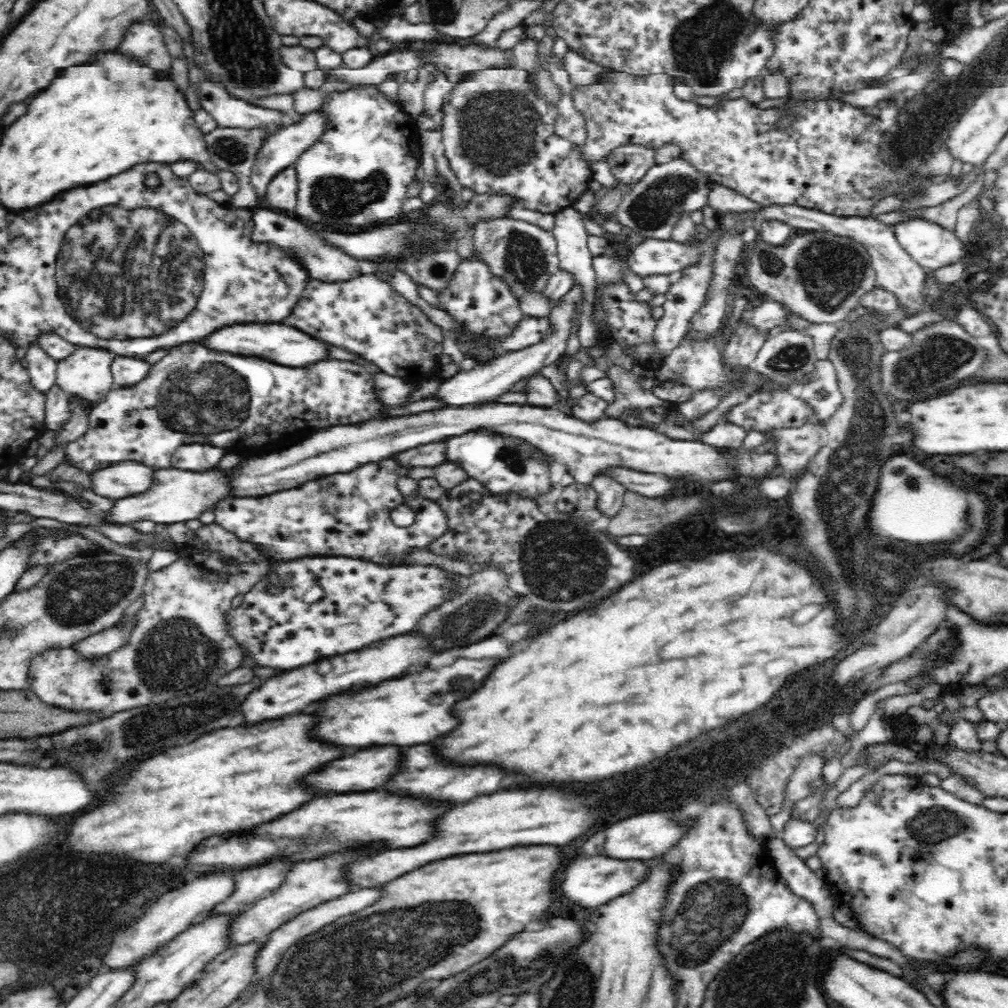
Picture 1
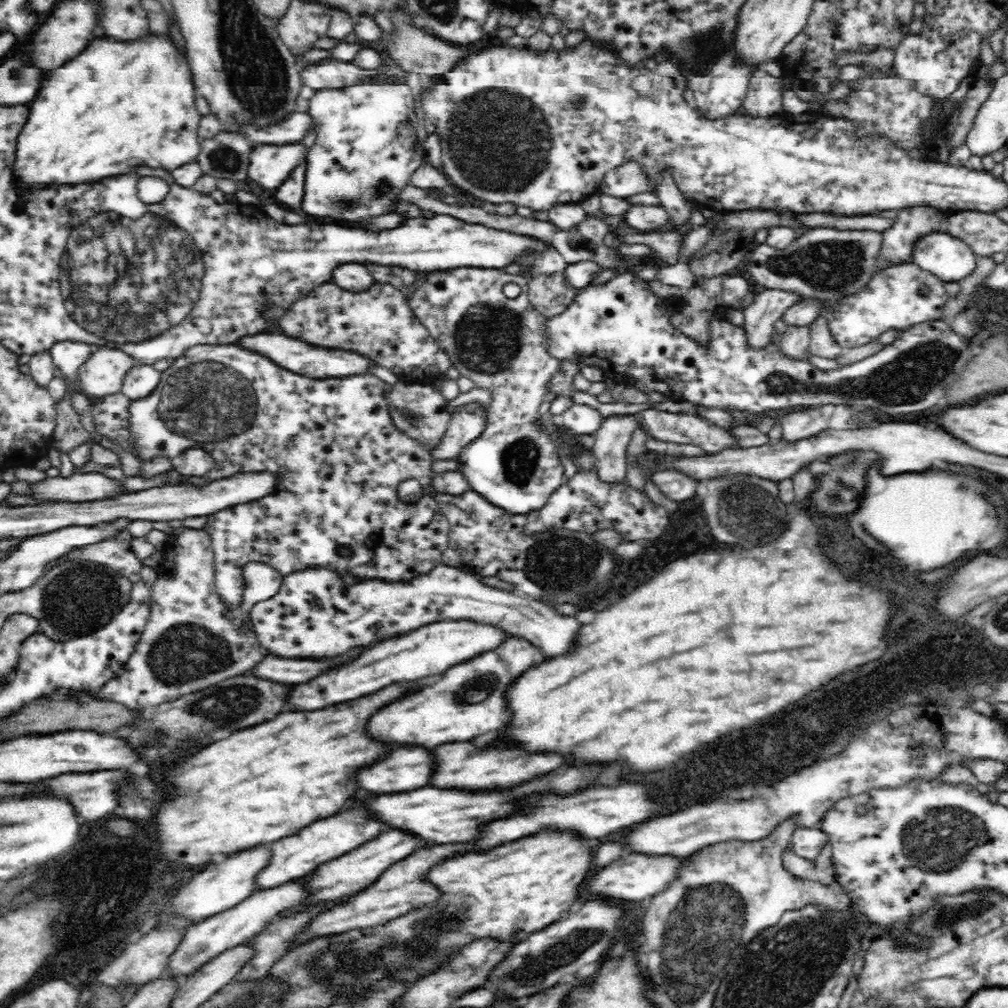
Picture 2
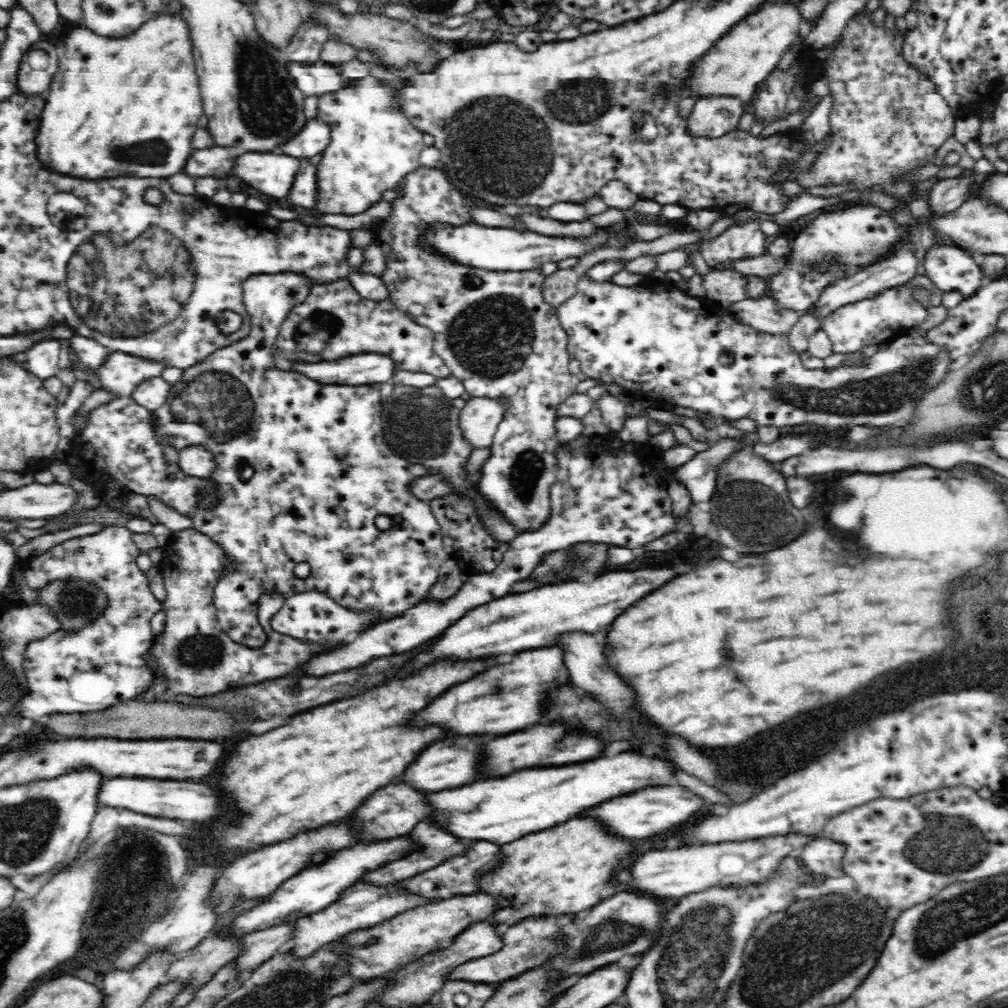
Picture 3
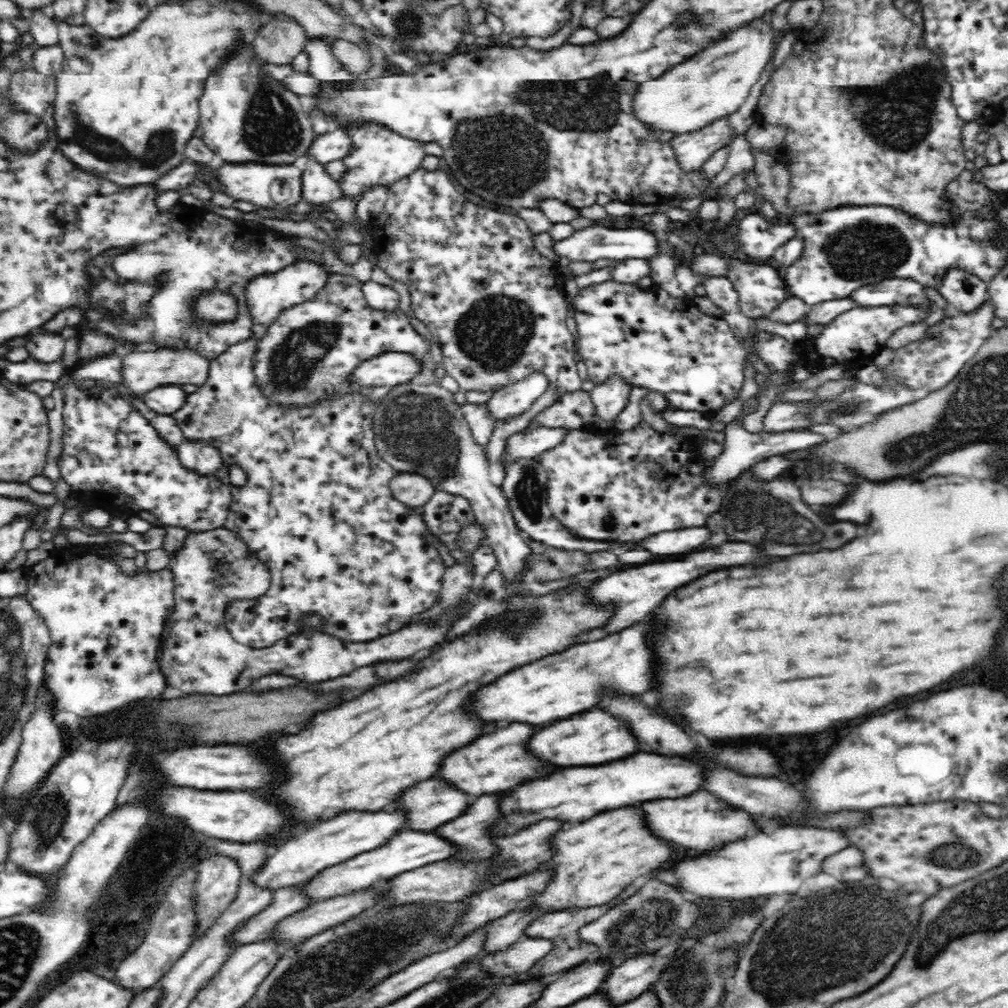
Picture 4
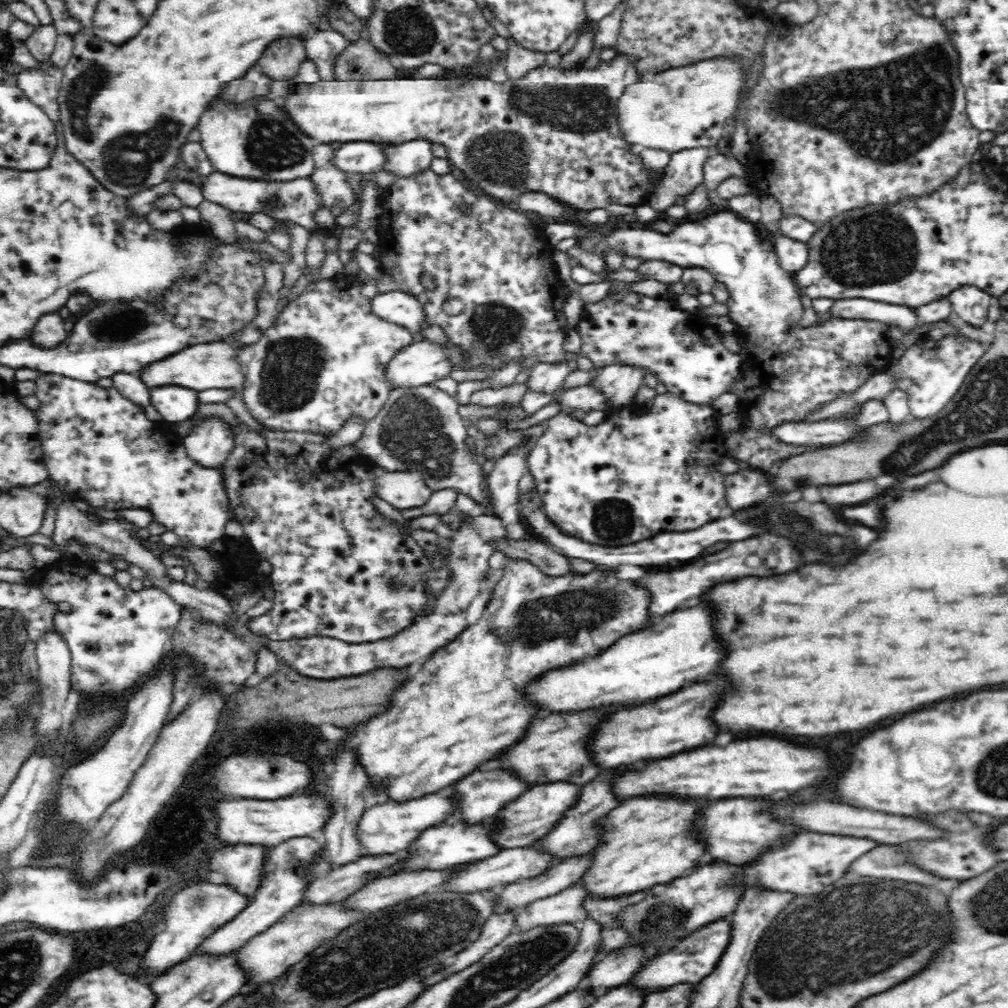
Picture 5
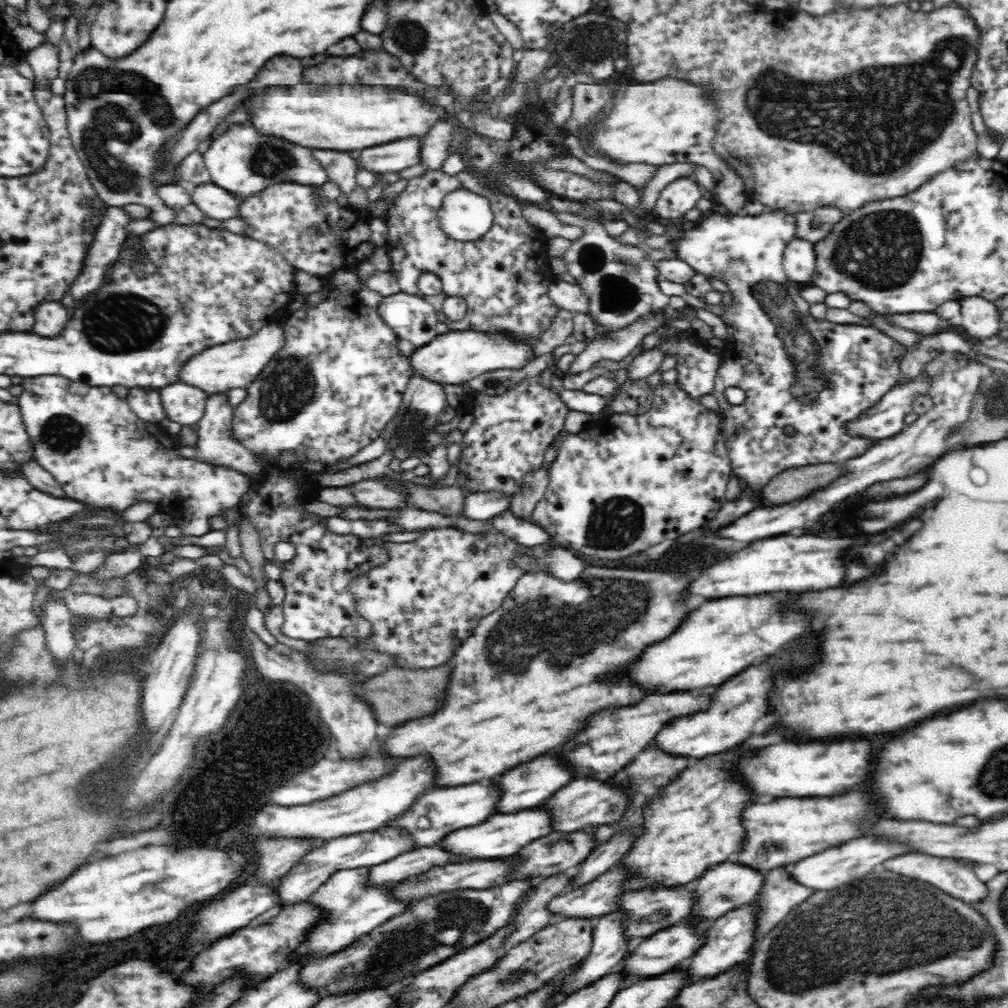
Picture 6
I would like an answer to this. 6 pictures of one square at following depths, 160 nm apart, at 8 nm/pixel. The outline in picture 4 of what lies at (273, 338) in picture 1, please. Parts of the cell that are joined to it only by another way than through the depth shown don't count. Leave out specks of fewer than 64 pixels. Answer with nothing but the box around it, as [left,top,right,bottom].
[350,352,423,389]

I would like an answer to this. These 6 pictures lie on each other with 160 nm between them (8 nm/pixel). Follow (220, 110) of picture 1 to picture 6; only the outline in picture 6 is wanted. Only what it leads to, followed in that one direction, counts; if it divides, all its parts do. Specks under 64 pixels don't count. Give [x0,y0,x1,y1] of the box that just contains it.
[355,136,422,172]

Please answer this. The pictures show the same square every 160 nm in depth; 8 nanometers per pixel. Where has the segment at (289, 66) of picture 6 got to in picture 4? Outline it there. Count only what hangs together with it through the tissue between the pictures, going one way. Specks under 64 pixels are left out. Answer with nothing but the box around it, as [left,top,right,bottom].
[252,16,308,66]

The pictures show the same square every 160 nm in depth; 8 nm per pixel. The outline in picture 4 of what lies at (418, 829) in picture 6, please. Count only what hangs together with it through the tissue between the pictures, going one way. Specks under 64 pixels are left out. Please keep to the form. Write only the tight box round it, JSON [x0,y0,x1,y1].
[253,810,409,889]

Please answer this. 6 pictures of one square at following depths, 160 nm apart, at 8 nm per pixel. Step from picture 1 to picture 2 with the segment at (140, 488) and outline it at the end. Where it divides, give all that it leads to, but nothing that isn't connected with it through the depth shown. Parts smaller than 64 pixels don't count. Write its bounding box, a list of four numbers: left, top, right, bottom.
[22,472,122,505]

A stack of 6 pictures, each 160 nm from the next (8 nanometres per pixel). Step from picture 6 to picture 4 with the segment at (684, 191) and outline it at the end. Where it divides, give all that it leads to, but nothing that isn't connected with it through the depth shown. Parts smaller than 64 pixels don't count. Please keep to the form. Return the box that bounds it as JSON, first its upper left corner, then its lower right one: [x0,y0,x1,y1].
[672,119,732,171]

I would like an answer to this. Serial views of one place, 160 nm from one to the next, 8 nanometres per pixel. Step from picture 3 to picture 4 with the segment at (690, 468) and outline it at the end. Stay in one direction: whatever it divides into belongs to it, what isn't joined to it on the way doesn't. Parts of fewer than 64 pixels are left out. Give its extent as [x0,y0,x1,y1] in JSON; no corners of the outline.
[702,405,828,484]

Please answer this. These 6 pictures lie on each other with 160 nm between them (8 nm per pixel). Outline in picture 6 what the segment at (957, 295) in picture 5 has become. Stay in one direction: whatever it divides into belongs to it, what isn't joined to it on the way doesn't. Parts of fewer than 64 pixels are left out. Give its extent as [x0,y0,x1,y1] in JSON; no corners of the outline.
[961,297,1002,344]

